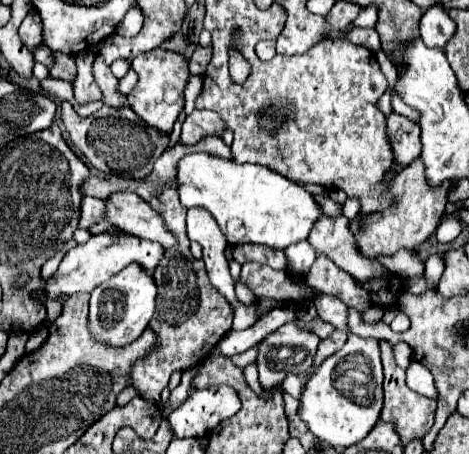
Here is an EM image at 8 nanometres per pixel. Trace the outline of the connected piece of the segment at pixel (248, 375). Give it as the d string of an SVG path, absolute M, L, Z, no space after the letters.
M251 363L244 368L244 377L254 392L258 393L258 395L262 395L262 397L266 397L266 399L270 397L270 393L273 391L266 391L261 388L261 385L258 381L258 370L256 364Z

